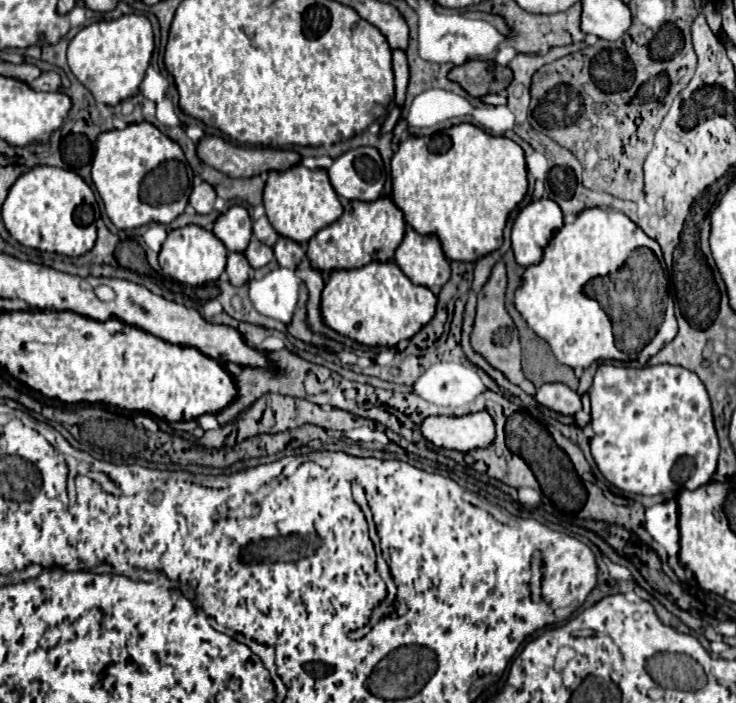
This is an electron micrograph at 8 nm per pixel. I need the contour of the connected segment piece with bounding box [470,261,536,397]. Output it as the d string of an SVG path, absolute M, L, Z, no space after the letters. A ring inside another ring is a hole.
M498 261L492 269L492 275L488 279L488 283L482 287L482 291L478 293L478 311L476 311L476 321L474 321L474 331L470 337L472 349L476 353L480 353L494 369L502 371L504 377L518 385L522 391L526 391L528 395L534 397L536 387L524 377L522 367L520 367L520 341L518 341L518 331L516 325L512 321L512 317L508 315L506 307L504 307L504 293L506 293L506 265L504 261Z

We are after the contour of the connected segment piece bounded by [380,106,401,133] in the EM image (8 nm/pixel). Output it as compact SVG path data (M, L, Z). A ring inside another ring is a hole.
M395 106L387 115L384 123L381 126L380 133L387 133L391 131L401 115L401 108Z

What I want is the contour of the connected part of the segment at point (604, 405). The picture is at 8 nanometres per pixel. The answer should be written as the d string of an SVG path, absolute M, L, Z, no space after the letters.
M604 363L596 371L590 389L590 401L592 401L592 429L596 433L590 441L592 457L602 475L618 489L628 493L660 495L660 493L680 493L682 489L692 491L712 481L720 445L714 429L708 393L696 373L674 365L632 369L626 365Z

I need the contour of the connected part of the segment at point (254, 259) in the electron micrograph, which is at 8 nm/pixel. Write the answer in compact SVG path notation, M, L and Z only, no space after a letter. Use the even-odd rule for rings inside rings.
M252 237L252 241L250 241L248 249L244 251L244 255L246 255L246 259L250 261L250 265L254 269L260 269L260 267L268 265L274 259L274 251L268 245L256 241L256 237Z

